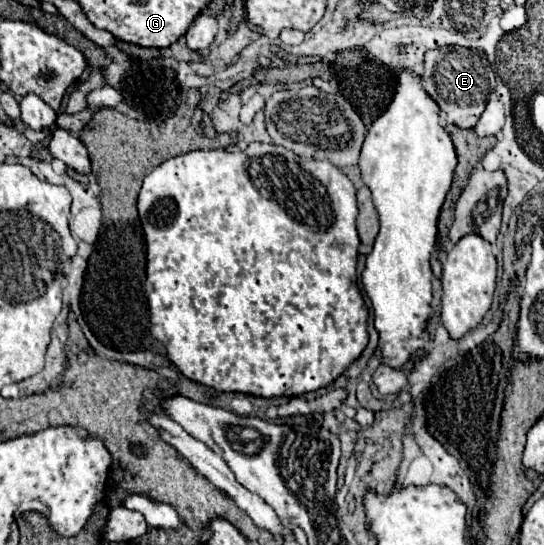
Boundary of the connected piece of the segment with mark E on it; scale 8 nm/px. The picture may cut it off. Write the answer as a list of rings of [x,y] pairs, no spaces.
[[[440,47],[424,55],[422,87],[438,103],[440,115],[448,125],[472,129],[486,107],[488,95],[494,89],[494,73],[486,57],[478,51],[464,47]]]

